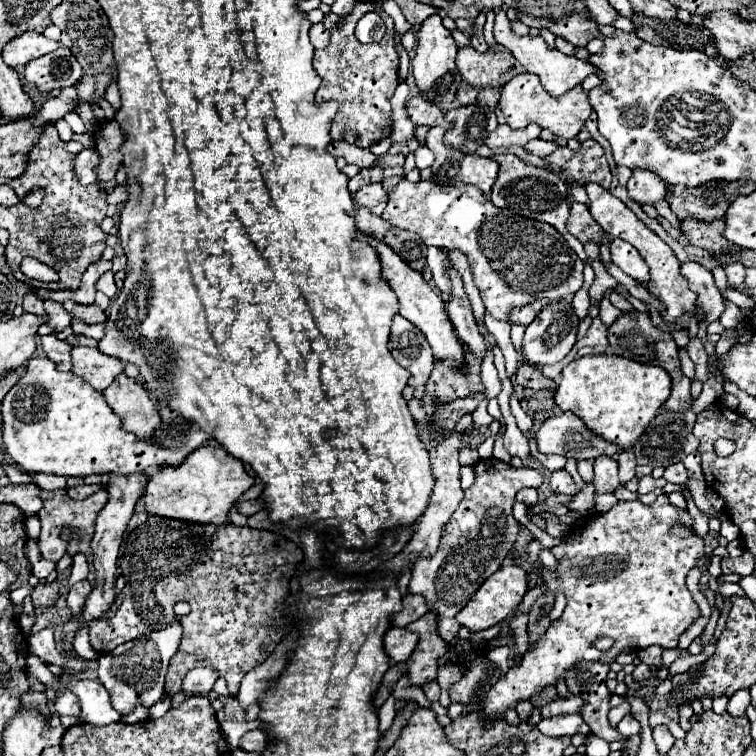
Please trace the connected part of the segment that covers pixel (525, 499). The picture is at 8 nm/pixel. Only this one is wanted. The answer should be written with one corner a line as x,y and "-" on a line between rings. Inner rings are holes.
535,488
522,489
516,495
516,501
522,502
528,509
532,509
538,503
538,493

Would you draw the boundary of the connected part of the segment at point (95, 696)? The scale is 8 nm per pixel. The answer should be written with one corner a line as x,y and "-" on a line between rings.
45,663
45,665
49,667
49,671
53,675
63,677
69,683
69,689
79,697
79,703
81,703
79,719
83,723
91,723
91,725
101,727
115,723
115,721
121,721
121,715
111,705
107,689
99,681
87,681
87,679
77,681
73,675
67,675
67,671
63,667
49,665
49,663

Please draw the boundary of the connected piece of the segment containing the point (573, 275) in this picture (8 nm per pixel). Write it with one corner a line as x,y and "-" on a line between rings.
403,179
389,191
389,203
383,213
383,219
389,221
393,227
417,233
425,245
435,245
443,249
461,249
469,263
475,277
475,285
481,289
481,297
485,309
501,321
507,321
509,311
513,307
525,307
537,299
567,299
573,297
583,285
583,261
575,255
575,251
567,245
565,237
547,223
529,221
519,215
505,215
499,207
491,205
491,201
479,193
479,189
471,185
437,185
433,181
419,181
411,183

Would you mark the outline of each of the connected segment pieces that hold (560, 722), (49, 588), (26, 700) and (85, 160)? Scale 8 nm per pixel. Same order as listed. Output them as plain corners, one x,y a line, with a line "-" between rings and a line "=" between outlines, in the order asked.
579,713
571,715
559,715
551,719
543,719
537,729
547,737
561,737
561,735
575,735
575,733
589,733
587,723
581,719
=
53,581
53,583
45,583
41,585
39,589
35,587
31,597
33,597
33,603
37,607
51,607
59,597
59,581
=
27,691
27,695
23,693
21,697
21,705
23,707
39,707
39,709
47,709
47,697
45,693
35,693
35,691
=
83,149
79,155
77,155
77,167
75,167
75,173
79,177
79,181
83,185
91,185
97,181
97,165
99,165
99,155
93,151
93,149

